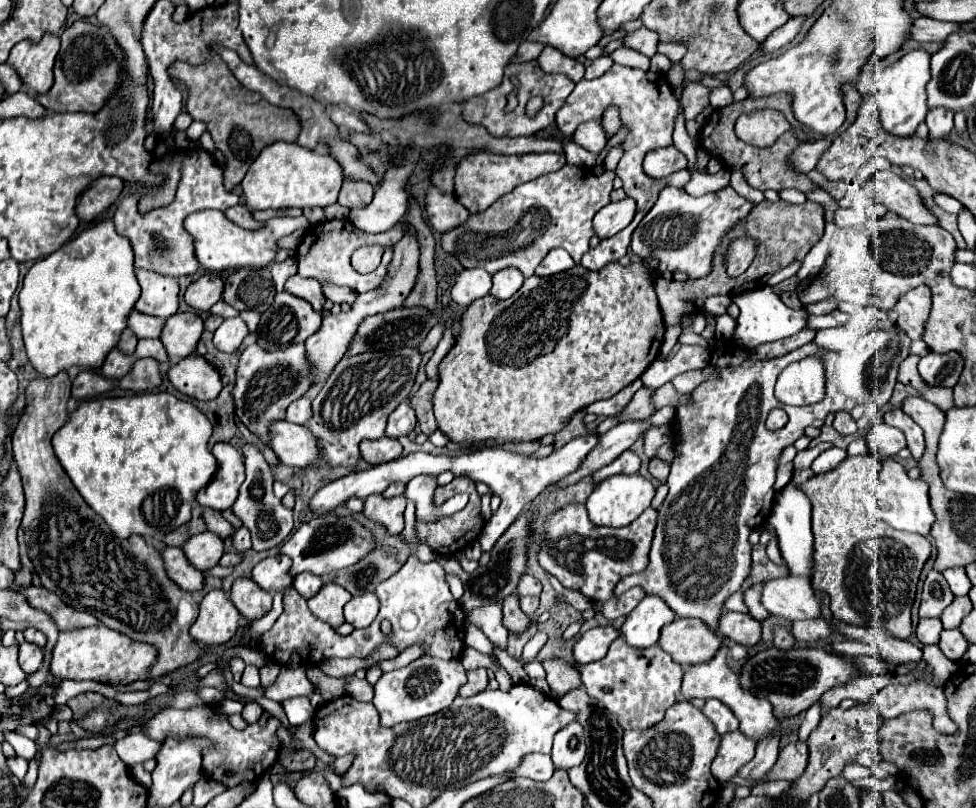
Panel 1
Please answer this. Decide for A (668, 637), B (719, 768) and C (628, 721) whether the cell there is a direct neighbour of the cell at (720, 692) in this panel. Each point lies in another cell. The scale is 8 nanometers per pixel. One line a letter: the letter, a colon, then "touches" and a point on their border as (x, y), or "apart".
A: touches (706, 660)
B: touches (747, 735)
C: touches (681, 682)

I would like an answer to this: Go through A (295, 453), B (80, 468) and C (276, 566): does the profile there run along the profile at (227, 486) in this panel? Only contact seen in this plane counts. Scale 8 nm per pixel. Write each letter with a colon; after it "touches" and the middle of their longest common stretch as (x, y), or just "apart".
A: apart
B: touches (214, 474)
C: apart

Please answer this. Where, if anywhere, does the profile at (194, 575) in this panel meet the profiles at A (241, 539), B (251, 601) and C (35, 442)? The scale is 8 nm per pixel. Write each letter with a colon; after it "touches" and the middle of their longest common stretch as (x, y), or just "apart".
A: apart
B: apart
C: touches (170, 576)

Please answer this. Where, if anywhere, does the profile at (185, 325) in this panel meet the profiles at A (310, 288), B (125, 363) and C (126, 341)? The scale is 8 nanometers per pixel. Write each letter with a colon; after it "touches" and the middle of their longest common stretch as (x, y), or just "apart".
A: apart
B: apart
C: apart

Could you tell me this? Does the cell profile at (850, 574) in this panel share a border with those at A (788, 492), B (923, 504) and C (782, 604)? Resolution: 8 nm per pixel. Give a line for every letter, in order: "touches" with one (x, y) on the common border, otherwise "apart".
A: touches (810, 527)
B: touches (884, 520)
C: touches (811, 584)

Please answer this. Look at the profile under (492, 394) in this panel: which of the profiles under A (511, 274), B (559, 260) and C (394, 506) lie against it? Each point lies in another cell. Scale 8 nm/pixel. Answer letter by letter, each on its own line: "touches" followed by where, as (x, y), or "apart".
A: touches (510, 296)
B: touches (555, 274)
C: apart

